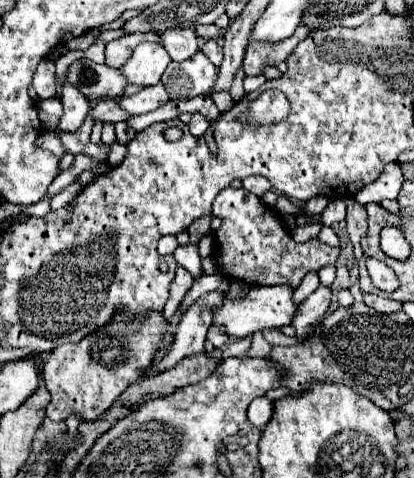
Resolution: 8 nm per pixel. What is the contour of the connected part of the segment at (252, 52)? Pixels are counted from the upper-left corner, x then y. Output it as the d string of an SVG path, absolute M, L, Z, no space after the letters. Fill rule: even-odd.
M300 24L298 30L286 38L286 40L280 40L280 42L256 42L256 44L248 44L246 48L246 56L244 56L244 62L242 62L242 68L244 68L244 74L246 76L256 76L256 74L262 74L262 70L266 66L278 66L280 62L284 62L292 52L294 48L312 32L312 28L308 28L306 24Z

